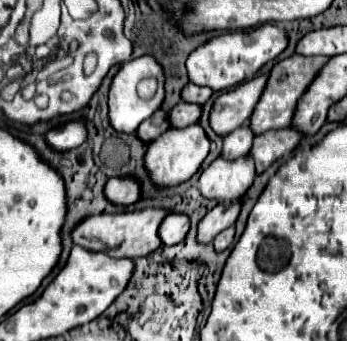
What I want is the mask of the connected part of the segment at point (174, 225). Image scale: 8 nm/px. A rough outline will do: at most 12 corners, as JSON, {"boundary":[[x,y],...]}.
{"boundary":[[171,213],[161,223],[163,245],[177,245],[187,237],[187,215]]}

